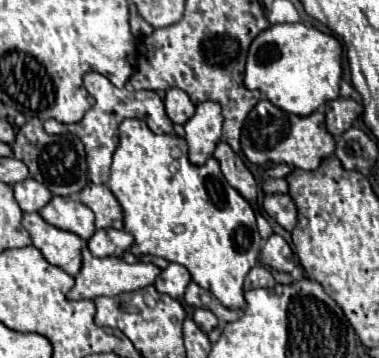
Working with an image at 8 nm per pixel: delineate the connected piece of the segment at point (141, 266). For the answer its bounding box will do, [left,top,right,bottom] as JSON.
[66,248,162,300]

